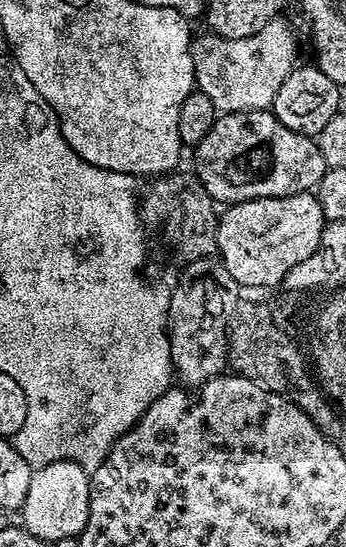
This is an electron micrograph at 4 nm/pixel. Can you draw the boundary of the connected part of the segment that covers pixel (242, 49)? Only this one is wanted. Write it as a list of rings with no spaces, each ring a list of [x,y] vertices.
[[[286,18],[268,22],[264,30],[248,38],[225,40],[205,34],[193,41],[190,53],[194,59],[194,83],[197,91],[208,94],[215,113],[261,112],[273,105],[284,78],[299,63],[298,36]]]

